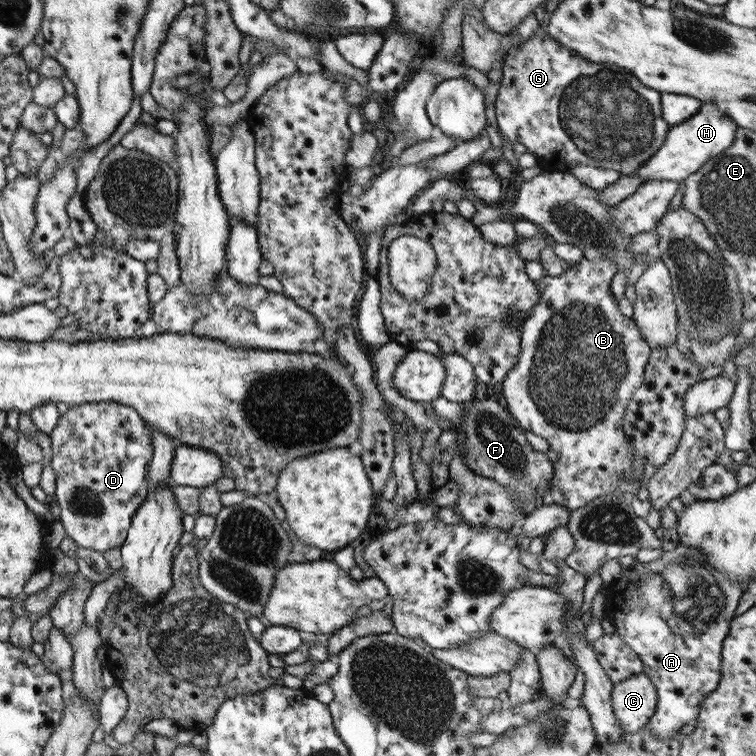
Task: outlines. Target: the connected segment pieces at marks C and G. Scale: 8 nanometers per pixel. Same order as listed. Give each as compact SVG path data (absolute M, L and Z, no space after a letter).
M642 673L613 685L610 698L612 713L625 734L644 728L657 703L655 688Z
M539 28L521 44L509 47L504 55L501 74L497 94L494 98L494 113L495 122L497 122L500 135L502 136L502 148L506 142L509 144L519 142L519 144L525 146L526 152L534 154L538 160L551 160L553 165L549 166L549 171L569 173L571 167L582 164L583 166L615 170L621 176L631 174L638 166L647 162L652 154L658 151L671 127L660 112L660 93L657 90L650 89L641 84L630 72L617 65L587 62L587 59L583 58L579 53L576 53L569 47L564 47L561 43L555 42L548 34L542 33Z

